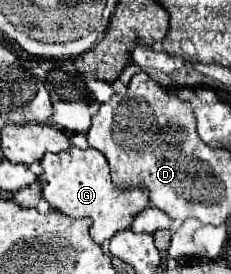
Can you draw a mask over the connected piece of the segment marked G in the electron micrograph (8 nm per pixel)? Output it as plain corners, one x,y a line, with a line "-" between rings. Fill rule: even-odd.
72,145
70,151
60,153
46,153
40,161
42,173
42,195
50,203
52,209
68,215
68,217
90,217
92,231
90,237
96,243
104,243
112,239
118,231
130,229
134,217
150,205
148,191
142,187
118,189
114,187
108,171
106,157
100,151
78,149

